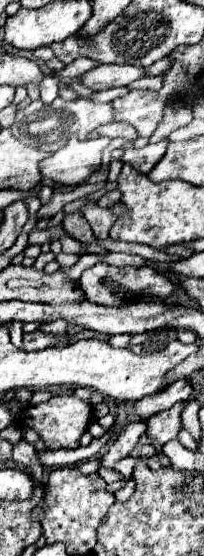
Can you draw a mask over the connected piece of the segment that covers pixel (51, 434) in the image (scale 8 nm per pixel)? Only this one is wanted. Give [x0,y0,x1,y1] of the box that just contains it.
[18,396,92,450]

